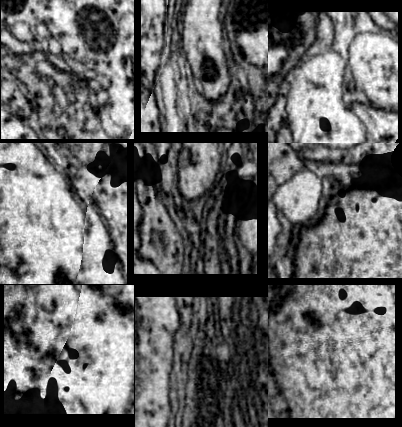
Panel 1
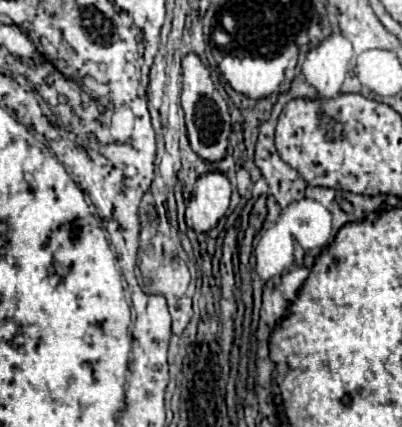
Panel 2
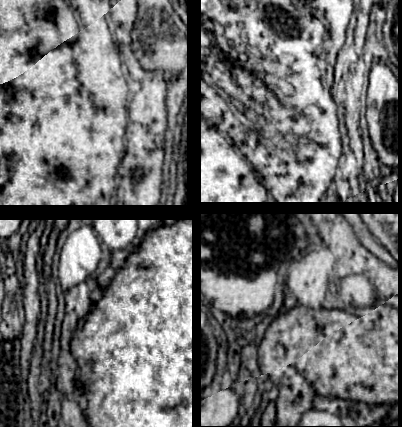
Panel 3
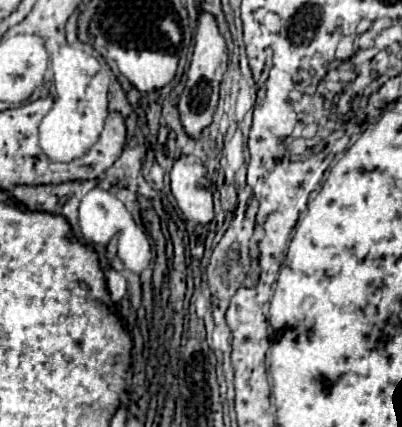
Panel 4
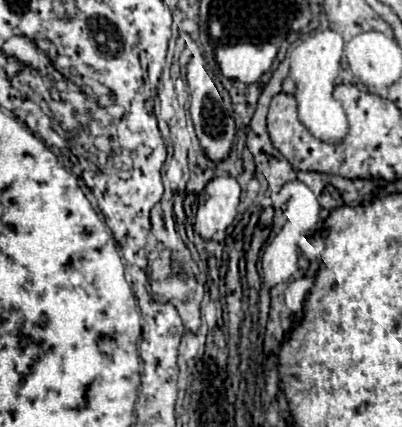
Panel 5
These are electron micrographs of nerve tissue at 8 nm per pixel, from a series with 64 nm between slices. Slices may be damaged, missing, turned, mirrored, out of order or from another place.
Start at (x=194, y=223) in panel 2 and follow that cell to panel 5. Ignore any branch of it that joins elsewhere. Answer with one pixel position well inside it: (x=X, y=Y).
(x=218, y=203)

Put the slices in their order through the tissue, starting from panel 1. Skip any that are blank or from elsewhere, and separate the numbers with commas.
1, 4, 5, 2, 3

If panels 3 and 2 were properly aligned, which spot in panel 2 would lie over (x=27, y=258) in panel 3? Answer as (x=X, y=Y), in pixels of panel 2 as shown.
(x=225, y=259)

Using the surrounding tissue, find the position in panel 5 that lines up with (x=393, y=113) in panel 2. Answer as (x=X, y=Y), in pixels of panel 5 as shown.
(x=385, y=102)

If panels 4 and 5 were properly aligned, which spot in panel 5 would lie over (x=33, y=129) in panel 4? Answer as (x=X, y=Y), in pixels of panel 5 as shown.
(x=360, y=118)

